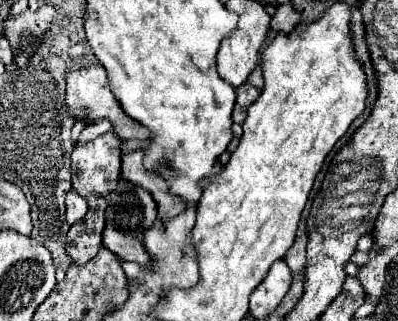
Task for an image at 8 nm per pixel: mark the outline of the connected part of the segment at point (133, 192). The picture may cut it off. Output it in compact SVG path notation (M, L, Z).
M120 178L118 188L106 196L106 202L108 202L106 228L102 232L104 248L114 252L120 260L138 262L142 266L150 264L150 260L146 260L146 254L142 252L142 232L146 232L146 228L150 228L150 224L154 222L154 218L158 214L158 206L156 206L152 194L148 190Z

